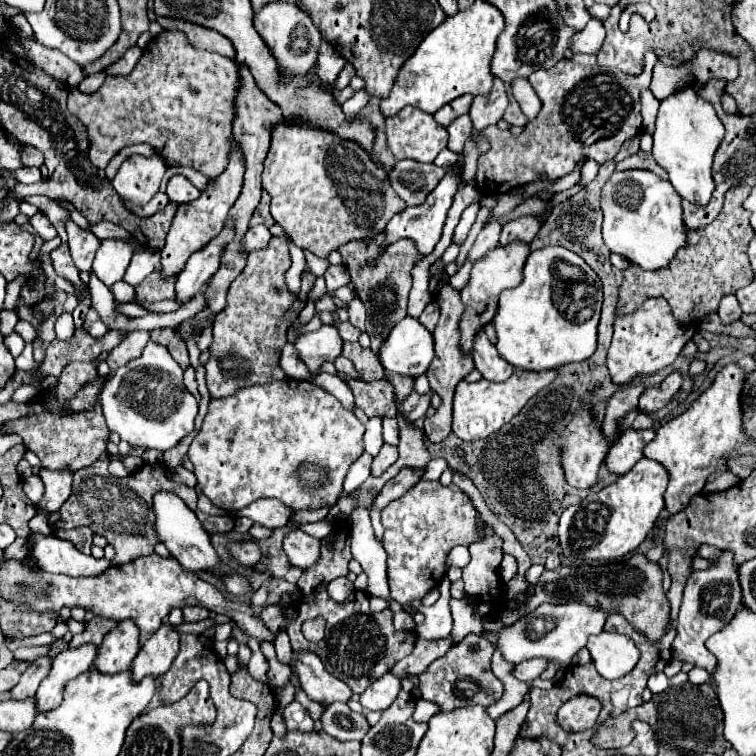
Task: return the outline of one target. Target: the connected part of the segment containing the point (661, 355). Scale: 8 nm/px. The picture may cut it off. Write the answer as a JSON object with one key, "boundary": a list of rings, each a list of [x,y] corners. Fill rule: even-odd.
{"boundary":[[[647,299],[629,315],[615,315],[613,341],[607,355],[607,369],[615,385],[629,383],[635,375],[645,375],[671,365],[681,353],[683,345],[693,337],[693,329],[683,329],[665,299]]]}

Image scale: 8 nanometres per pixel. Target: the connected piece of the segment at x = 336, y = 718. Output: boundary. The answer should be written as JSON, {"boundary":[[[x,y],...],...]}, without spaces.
{"boundary":[[[331,703],[321,715],[321,723],[323,731],[339,741],[361,741],[367,735],[367,729],[371,729],[365,715],[351,711],[345,703]]]}

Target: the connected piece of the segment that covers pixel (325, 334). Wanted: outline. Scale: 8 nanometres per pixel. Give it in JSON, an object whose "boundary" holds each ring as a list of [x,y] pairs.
{"boundary":[[[323,325],[313,333],[303,333],[295,341],[295,347],[297,347],[303,363],[311,371],[317,371],[321,363],[335,361],[341,355],[343,339],[341,339],[337,327],[325,327]]]}

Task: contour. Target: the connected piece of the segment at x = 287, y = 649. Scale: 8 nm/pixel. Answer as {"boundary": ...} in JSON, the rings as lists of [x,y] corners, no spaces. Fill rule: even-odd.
{"boundary":[[[279,631],[277,633],[277,639],[275,639],[275,649],[277,649],[277,657],[281,663],[287,663],[289,657],[291,657],[291,645],[289,645],[289,637],[285,631]]]}

